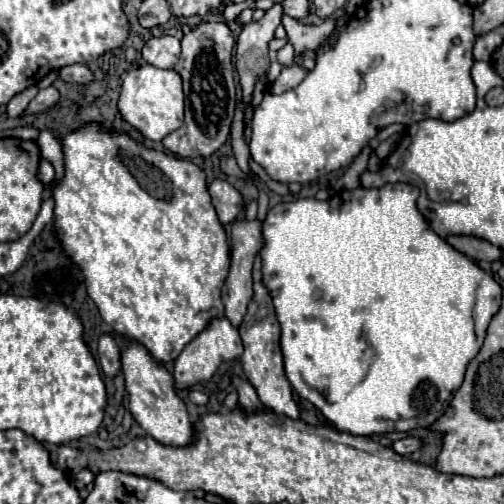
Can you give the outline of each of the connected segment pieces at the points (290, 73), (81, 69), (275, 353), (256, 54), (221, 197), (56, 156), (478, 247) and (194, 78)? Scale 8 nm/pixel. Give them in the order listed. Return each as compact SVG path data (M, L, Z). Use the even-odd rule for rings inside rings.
M298 64L286 66L286 68L282 68L280 76L270 84L268 92L270 94L282 94L282 92L286 92L290 88L296 88L302 82L304 76L306 76L306 70L302 70Z
M72 64L66 68L60 68L60 78L66 82L78 82L78 84L90 84L94 80L94 74L84 64Z
M260 282L254 284L254 298L248 304L248 314L244 316L240 324L240 336L244 342L244 354L242 354L242 368L250 384L256 388L258 398L266 408L272 408L278 414L284 414L288 418L298 418L300 410L292 396L292 386L284 374L282 364L282 352L280 352L280 324L272 306L272 298L268 294L268 288Z
M274 2L262 20L244 24L236 40L236 70L246 102L250 102L254 82L268 72L268 42L274 38L274 30L282 20L282 12L282 6Z
M218 178L208 186L208 192L212 196L212 204L218 212L220 222L228 224L228 222L236 220L236 216L240 212L240 192L234 186L230 186L228 182L218 180Z
M44 130L44 132L40 132L38 146L40 146L42 158L48 160L48 162L52 162L52 166L56 170L54 184L60 184L62 178L64 178L64 158L62 158L62 146L60 146L60 142L48 130Z
M450 236L446 240L452 248L456 248L458 252L462 252L464 256L472 258L472 260L486 260L486 262L496 262L502 260L502 250L492 246L486 240L474 238L474 236Z
M204 22L182 38L182 54L174 70L182 76L186 96L186 116L182 128L168 134L162 144L180 158L210 156L224 146L236 106L234 70L232 70L234 36L224 22Z

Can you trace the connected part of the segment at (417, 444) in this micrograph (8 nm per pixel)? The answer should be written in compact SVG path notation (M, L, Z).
M414 436L404 438L404 440L396 440L396 442L392 444L392 450L396 450L396 452L402 454L402 456L410 456L412 452L416 452L416 450L420 450L420 448L422 448L422 440L420 440L420 438L414 438Z

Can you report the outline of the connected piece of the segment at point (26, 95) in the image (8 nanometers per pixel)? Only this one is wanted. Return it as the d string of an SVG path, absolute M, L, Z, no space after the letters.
M30 86L28 90L24 90L24 92L20 92L18 96L14 96L10 102L8 102L8 116L10 118L16 118L16 116L20 116L24 110L26 110L26 106L28 106L28 102L34 98L38 94L38 88L36 86Z

